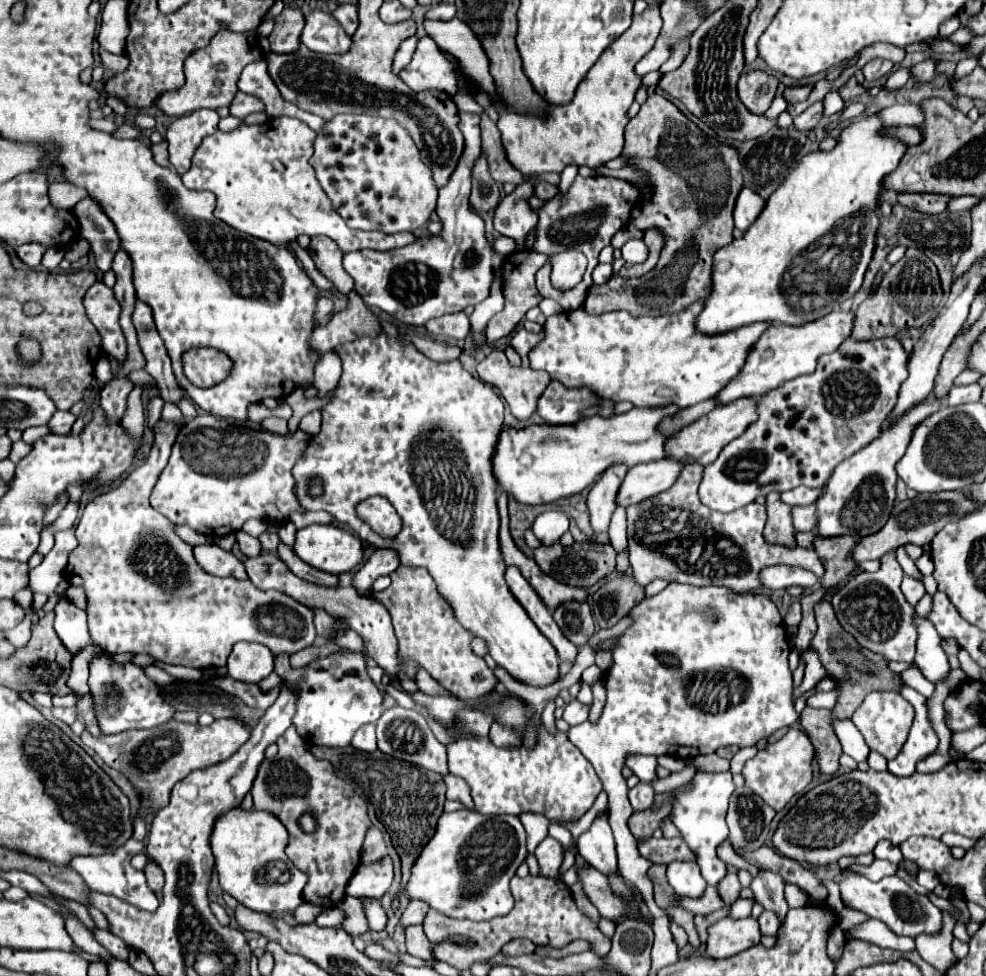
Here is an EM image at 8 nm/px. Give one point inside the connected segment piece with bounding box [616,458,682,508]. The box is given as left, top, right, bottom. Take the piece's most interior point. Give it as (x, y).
(643, 481)

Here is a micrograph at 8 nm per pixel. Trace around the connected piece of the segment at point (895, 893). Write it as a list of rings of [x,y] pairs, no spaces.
[[[844,870],[844,878],[838,882],[838,886],[840,886],[840,896],[842,896],[842,902],[844,902],[846,908],[860,910],[860,912],[868,914],[870,918],[882,920],[896,934],[916,938],[918,934],[938,932],[940,926],[942,926],[942,922],[940,922],[942,920],[942,914],[930,902],[930,898],[918,894],[914,888],[910,888],[898,876],[888,876],[886,880],[870,882],[868,878],[860,876],[858,872],[854,874],[852,870]]]

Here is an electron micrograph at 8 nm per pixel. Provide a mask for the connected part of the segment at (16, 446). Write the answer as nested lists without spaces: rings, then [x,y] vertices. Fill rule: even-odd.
[[[18,440],[18,442],[12,442],[12,450],[10,450],[8,458],[12,462],[20,462],[28,452],[30,452],[30,444],[26,444],[24,440]]]

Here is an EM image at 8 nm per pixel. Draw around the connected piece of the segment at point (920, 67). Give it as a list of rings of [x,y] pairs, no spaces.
[[[926,60],[926,62],[912,66],[910,74],[912,78],[916,78],[916,82],[924,82],[924,84],[932,82],[934,80],[934,60]]]

